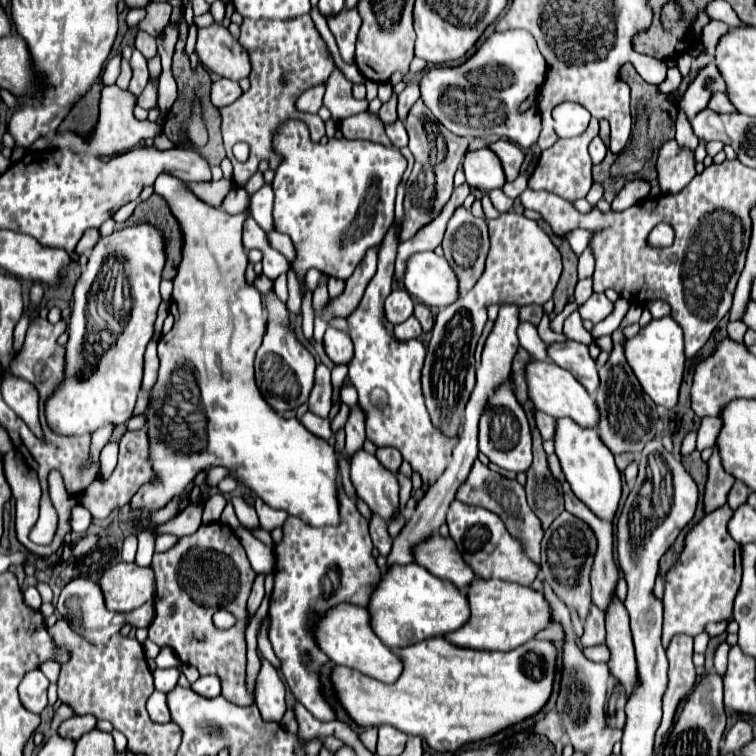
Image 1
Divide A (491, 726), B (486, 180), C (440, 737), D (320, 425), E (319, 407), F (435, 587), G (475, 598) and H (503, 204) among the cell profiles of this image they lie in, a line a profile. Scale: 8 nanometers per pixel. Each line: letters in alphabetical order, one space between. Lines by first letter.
A C
B
D
E
F
G
H

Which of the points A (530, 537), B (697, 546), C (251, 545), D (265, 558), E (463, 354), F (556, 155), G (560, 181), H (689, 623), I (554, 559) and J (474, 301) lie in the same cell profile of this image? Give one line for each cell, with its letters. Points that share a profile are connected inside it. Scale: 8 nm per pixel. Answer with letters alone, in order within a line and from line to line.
A
B H
C D
E J
F G
I

